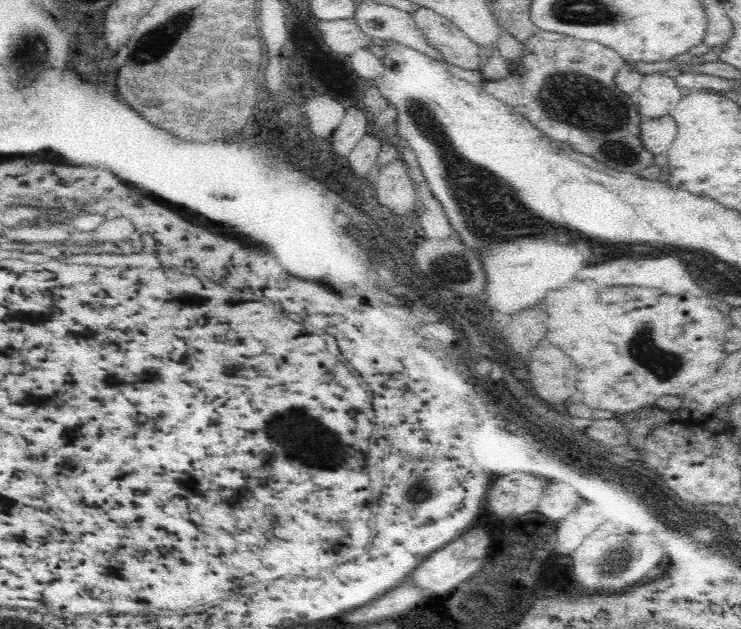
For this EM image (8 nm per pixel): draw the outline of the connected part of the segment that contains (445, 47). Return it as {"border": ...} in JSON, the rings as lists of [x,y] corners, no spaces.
{"border":[[[428,7],[411,12],[415,25],[424,33],[430,45],[436,47],[445,61],[466,70],[477,70],[480,54],[472,42],[451,20]]]}

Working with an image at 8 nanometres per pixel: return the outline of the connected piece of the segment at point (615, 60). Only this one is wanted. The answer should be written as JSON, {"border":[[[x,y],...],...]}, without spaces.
{"border":[[[538,30],[536,34],[532,34],[532,36],[524,42],[524,56],[522,56],[522,60],[509,65],[509,76],[503,80],[484,81],[481,87],[484,89],[484,92],[491,94],[494,98],[504,102],[504,104],[514,107],[526,120],[529,120],[542,134],[545,134],[546,137],[556,144],[562,146],[567,145],[571,150],[592,156],[594,160],[597,160],[600,164],[604,164],[604,166],[612,170],[635,174],[639,170],[654,163],[654,154],[648,152],[646,147],[641,143],[640,125],[642,118],[639,115],[639,109],[634,101],[634,97],[622,92],[614,82],[614,76],[618,74],[618,70],[625,68],[625,64],[626,61],[616,53],[615,50],[599,42],[580,40],[578,38],[566,36],[565,34],[548,32],[547,30]]]}

